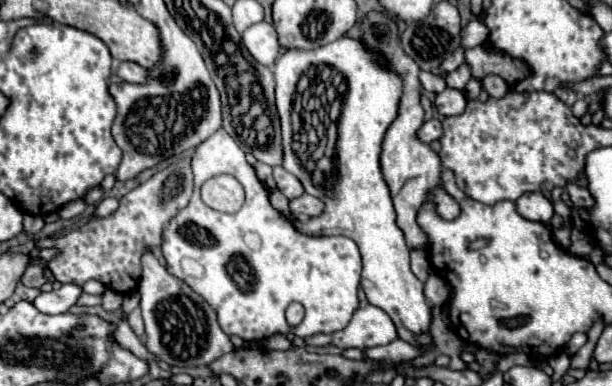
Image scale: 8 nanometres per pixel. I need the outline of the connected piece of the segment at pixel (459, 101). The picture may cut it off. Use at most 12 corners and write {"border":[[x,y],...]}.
{"border":[[445,88],[435,96],[443,116],[457,116],[465,110],[467,98],[461,90]]}

